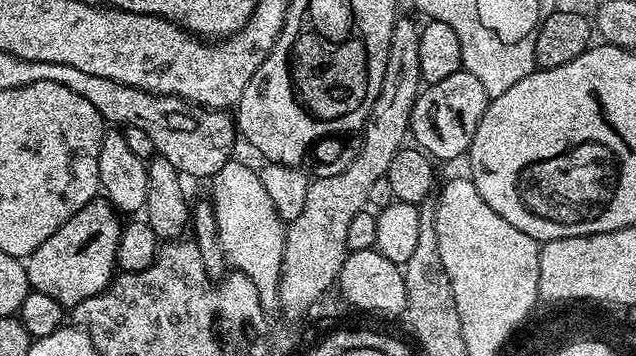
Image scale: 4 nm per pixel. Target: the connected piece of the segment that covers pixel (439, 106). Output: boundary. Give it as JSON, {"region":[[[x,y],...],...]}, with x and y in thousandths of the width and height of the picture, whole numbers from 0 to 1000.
{"region":[[[731,194],[712,202],[692,230],[676,233],[660,261],[659,278],[646,317],[645,385],[653,388],[651,407],[679,447],[722,444],[736,430],[741,396],[750,371],[750,348],[756,348],[756,326],[763,326],[769,270],[763,258],[763,236],[750,225]]]}

